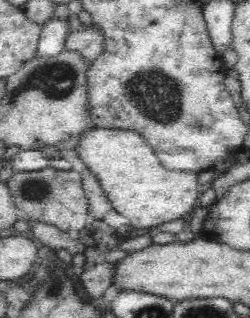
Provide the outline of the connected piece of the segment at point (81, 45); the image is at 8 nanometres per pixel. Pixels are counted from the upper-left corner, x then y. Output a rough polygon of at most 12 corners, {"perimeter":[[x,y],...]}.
{"perimeter":[[70,16],[63,49],[91,62],[102,49],[102,36],[91,23],[82,28]]}

